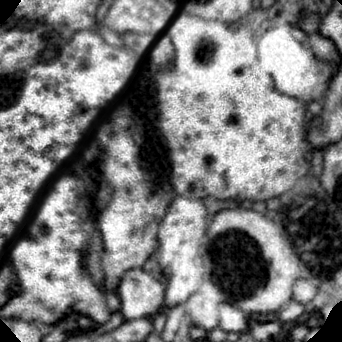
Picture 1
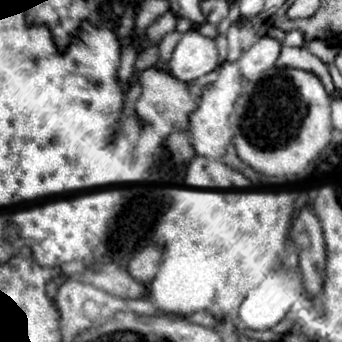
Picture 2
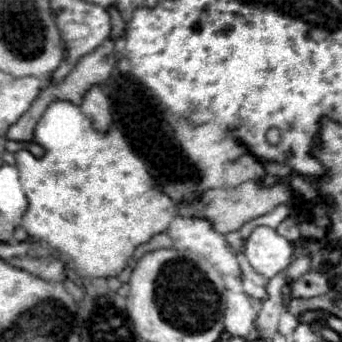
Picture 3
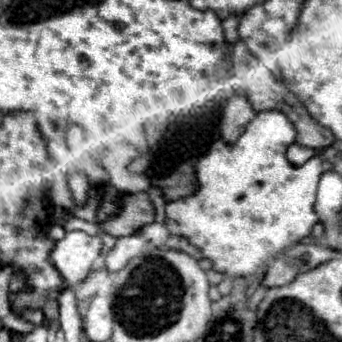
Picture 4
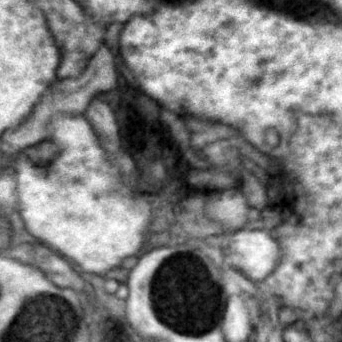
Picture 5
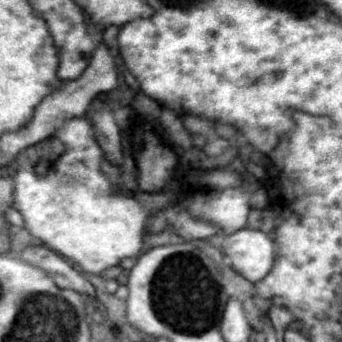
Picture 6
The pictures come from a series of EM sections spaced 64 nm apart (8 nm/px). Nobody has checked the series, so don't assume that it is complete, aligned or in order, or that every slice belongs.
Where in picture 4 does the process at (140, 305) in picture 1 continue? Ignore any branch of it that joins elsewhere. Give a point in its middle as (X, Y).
(73, 257)

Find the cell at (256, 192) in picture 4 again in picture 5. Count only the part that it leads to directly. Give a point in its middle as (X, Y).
(79, 206)

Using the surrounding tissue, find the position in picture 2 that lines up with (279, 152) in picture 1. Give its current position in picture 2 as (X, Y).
(272, 201)

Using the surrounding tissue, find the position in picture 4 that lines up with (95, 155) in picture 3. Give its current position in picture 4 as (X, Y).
(241, 157)

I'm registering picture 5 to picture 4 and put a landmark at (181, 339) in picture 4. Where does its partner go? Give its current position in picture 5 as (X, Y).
(155, 337)

